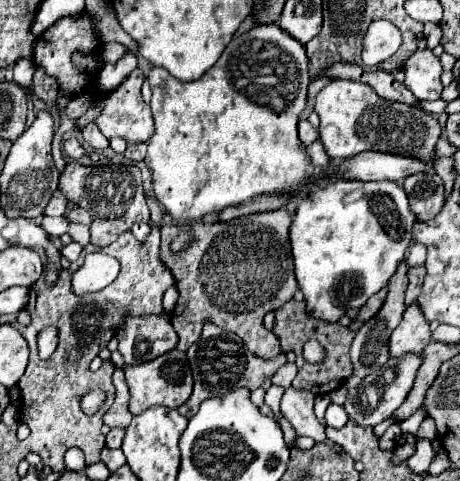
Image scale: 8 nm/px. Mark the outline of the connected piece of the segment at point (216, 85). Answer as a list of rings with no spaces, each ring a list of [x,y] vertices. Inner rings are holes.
[[[257,24],[233,38],[223,56],[199,80],[181,82],[165,68],[151,68],[147,80],[153,90],[155,134],[147,142],[145,164],[151,170],[155,196],[173,220],[197,220],[263,192],[297,192],[315,172],[297,138],[299,114],[307,102],[309,58],[303,44],[277,24]],[[237,80],[251,82],[237,88]]]

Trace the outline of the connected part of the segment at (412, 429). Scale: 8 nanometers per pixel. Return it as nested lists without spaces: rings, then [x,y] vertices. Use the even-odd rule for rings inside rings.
[[[419,408],[413,416],[405,418],[405,420],[403,420],[403,424],[399,424],[399,426],[401,426],[401,430],[403,430],[403,434],[415,434],[415,432],[417,432],[417,428],[419,428],[419,424],[425,420],[425,416],[427,416],[427,410],[423,410],[423,412],[421,412],[421,408]]]

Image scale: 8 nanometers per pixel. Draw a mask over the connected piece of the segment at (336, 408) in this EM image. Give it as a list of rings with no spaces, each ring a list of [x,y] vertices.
[[[329,404],[327,406],[327,412],[325,412],[325,424],[327,426],[333,426],[333,428],[341,428],[345,426],[349,420],[347,412],[345,412],[345,406],[339,406],[339,404]]]

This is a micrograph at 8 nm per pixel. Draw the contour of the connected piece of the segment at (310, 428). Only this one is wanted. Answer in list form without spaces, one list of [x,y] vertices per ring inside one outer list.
[[[287,388],[281,398],[281,414],[293,424],[299,436],[309,436],[315,442],[325,442],[325,424],[313,412],[313,392]]]

